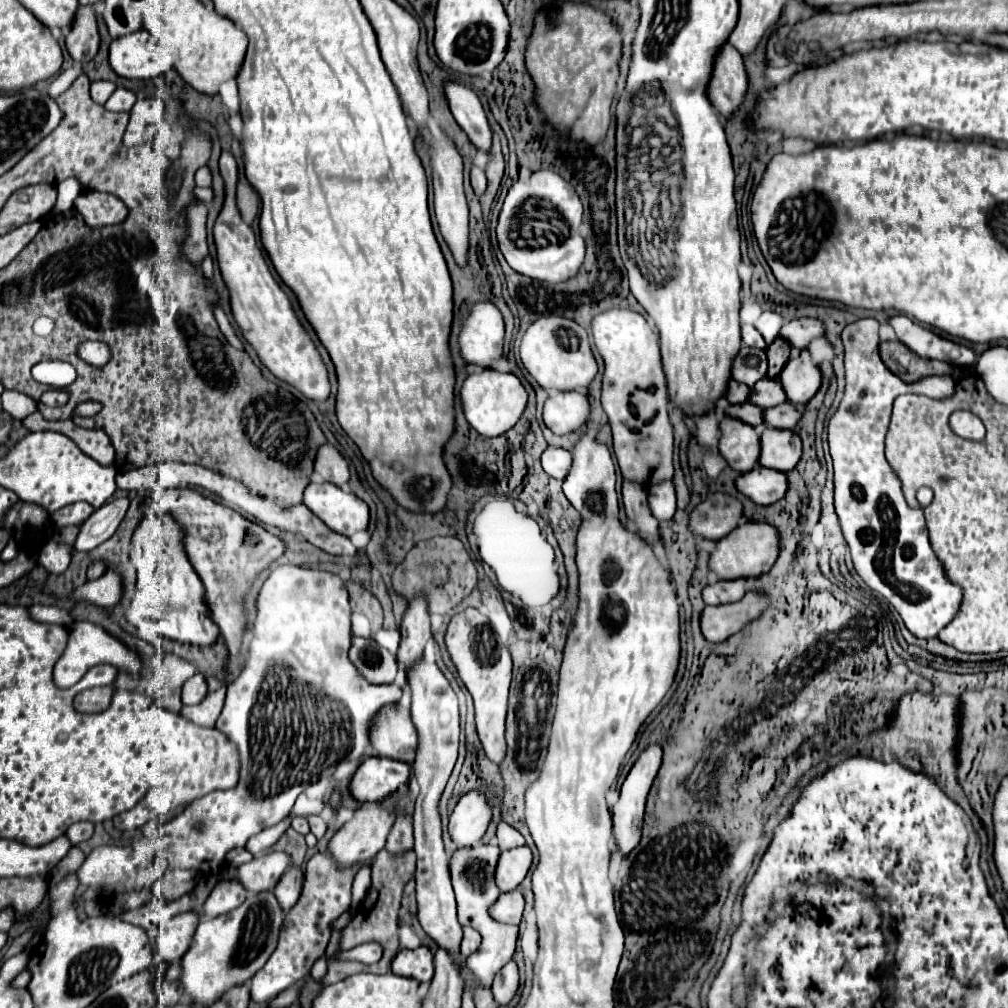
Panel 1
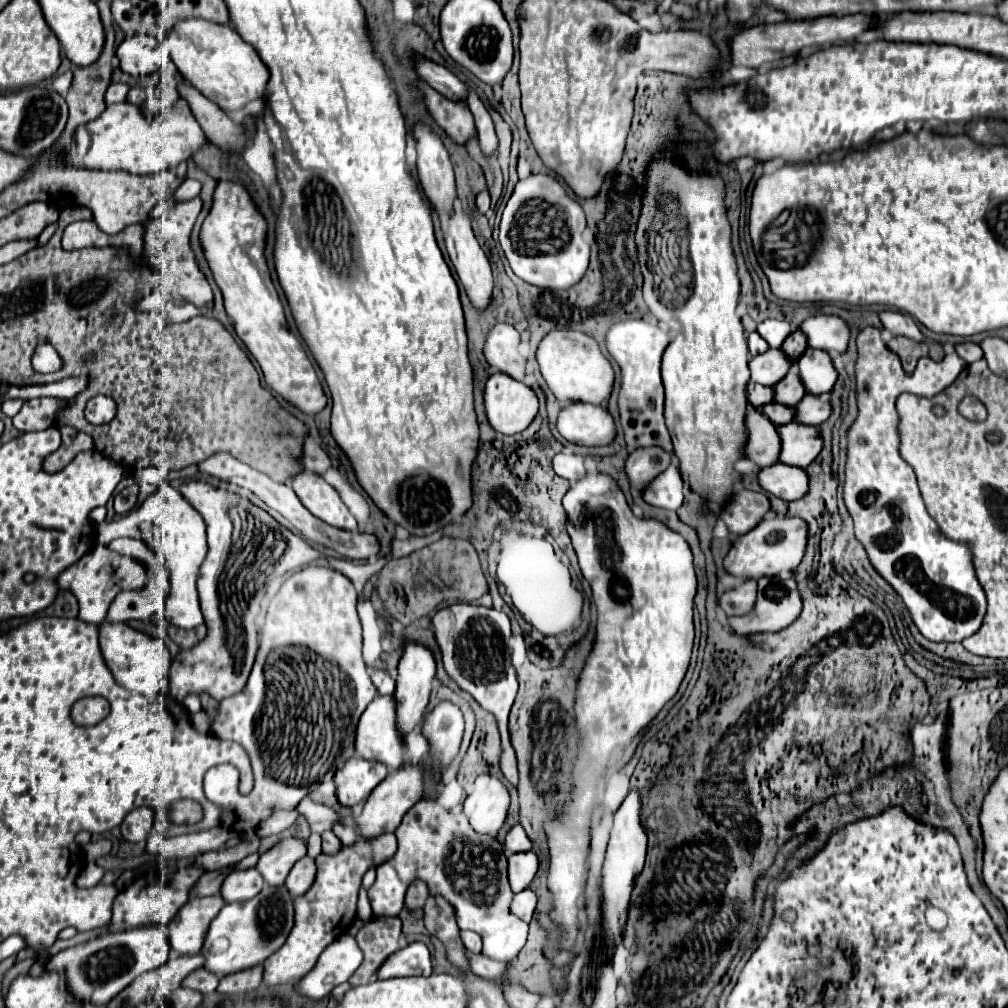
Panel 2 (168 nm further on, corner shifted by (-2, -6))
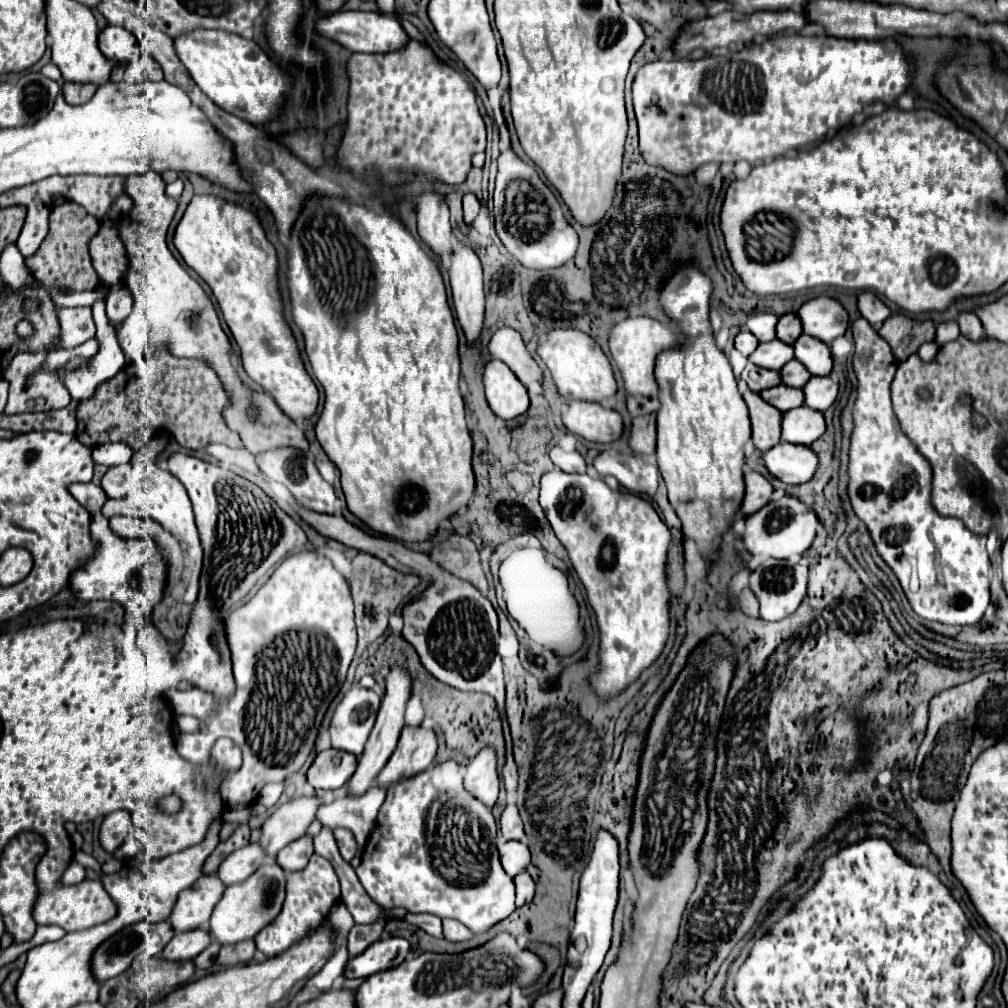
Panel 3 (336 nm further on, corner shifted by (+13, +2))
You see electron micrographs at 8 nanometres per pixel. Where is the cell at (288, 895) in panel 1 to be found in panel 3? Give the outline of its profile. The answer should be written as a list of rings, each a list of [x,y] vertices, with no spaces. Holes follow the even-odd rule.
[[[304,834],[304,836],[300,836],[298,840],[294,840],[292,844],[284,846],[284,848],[278,852],[276,860],[278,860],[278,864],[280,864],[286,872],[296,872],[296,870],[302,870],[302,868],[308,864],[308,860],[310,860],[312,854],[314,854],[312,836],[310,836],[310,834]]]

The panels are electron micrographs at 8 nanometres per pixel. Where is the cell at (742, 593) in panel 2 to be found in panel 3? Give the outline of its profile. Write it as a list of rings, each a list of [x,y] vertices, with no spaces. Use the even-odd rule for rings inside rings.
[[[750,588],[742,590],[742,594],[740,594],[740,608],[742,608],[744,614],[758,618],[758,608],[760,606],[758,606],[758,600],[756,600],[756,596],[754,596],[754,592]]]

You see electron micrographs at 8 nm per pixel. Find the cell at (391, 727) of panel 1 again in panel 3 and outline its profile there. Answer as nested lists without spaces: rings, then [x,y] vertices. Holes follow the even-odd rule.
[[[352,688],[338,702],[330,720],[332,748],[360,756],[376,722],[380,696],[368,688]]]

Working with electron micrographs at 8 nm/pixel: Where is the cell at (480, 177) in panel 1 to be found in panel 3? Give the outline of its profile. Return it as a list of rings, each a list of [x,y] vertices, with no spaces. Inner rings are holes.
[[[466,194],[466,196],[464,196],[464,222],[466,222],[466,224],[472,224],[474,218],[478,216],[478,212],[480,212],[480,202],[478,202],[478,198],[476,198],[474,194]]]

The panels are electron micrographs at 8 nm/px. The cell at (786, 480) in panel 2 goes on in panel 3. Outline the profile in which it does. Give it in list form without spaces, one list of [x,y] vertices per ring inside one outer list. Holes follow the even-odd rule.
[[[780,442],[764,452],[764,462],[776,478],[786,484],[804,484],[816,474],[820,460],[818,454],[804,444]]]

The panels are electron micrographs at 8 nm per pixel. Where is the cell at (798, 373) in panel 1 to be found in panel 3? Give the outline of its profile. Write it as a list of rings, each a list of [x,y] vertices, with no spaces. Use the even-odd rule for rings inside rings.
[[[802,334],[794,344],[794,354],[810,370],[812,376],[828,376],[832,370],[834,360],[830,346],[814,336]]]

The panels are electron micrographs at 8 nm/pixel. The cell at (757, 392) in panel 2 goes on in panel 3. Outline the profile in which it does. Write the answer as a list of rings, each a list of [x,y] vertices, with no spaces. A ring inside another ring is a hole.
[[[752,362],[746,364],[746,368],[742,372],[742,378],[748,382],[750,390],[754,390],[754,392],[762,392],[764,388],[772,388],[772,386],[778,386],[782,382],[780,372],[760,368],[760,366],[752,364]]]

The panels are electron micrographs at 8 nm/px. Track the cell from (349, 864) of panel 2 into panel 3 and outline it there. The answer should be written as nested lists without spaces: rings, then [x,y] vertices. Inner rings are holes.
[[[314,854],[304,870],[290,872],[286,876],[284,908],[266,928],[262,928],[256,934],[254,940],[256,940],[258,952],[262,952],[262,956],[266,956],[266,958],[278,956],[286,948],[290,948],[294,942],[298,942],[302,936],[306,936],[308,930],[320,926],[326,920],[330,908],[338,900],[340,900],[340,882],[338,882],[338,876],[336,876],[332,864],[328,860],[324,860],[322,856]]]

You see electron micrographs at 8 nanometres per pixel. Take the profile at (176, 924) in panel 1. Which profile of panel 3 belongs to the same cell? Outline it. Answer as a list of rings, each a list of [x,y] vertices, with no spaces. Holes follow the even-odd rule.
[[[206,874],[200,876],[200,880],[196,880],[192,888],[184,890],[180,894],[180,900],[176,902],[176,908],[172,910],[172,916],[168,918],[174,932],[186,932],[206,926],[214,906],[224,894],[224,888],[226,886],[218,876]]]

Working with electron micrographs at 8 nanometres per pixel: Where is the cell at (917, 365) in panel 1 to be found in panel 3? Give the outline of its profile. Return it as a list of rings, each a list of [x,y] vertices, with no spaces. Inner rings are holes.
[[[892,314],[880,328],[880,336],[890,344],[898,362],[904,362],[922,344],[932,342],[936,324],[932,320],[912,320],[904,314]]]

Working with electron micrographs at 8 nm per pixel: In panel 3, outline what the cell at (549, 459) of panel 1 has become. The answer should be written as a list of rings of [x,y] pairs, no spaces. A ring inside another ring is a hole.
[[[554,446],[550,450],[550,458],[552,458],[554,466],[564,470],[564,472],[576,472],[576,474],[584,474],[586,472],[586,462],[584,462],[582,454],[576,452],[576,450],[574,452],[564,452],[562,448]]]

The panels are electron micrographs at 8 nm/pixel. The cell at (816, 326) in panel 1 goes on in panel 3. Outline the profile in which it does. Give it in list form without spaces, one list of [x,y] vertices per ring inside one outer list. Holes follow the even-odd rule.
[[[818,296],[802,304],[798,310],[802,320],[804,334],[816,336],[822,342],[830,344],[834,338],[842,336],[848,328],[848,312],[846,308],[828,296]]]

